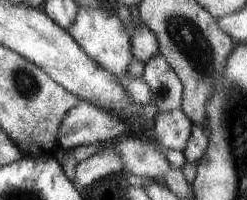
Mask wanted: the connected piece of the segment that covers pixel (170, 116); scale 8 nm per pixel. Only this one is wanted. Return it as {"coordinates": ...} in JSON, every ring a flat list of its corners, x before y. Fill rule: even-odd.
{"coordinates":[[181,108,152,113,151,121,157,144,164,150,185,150,192,122]]}

